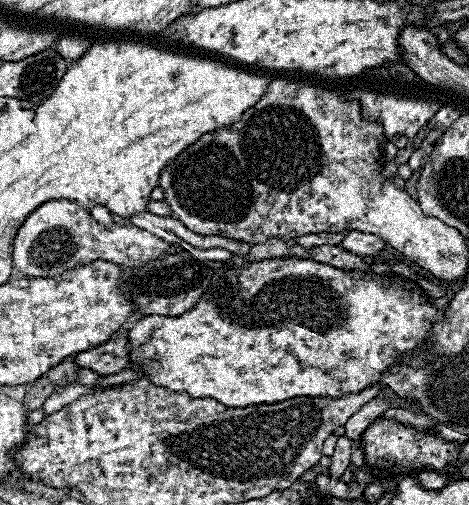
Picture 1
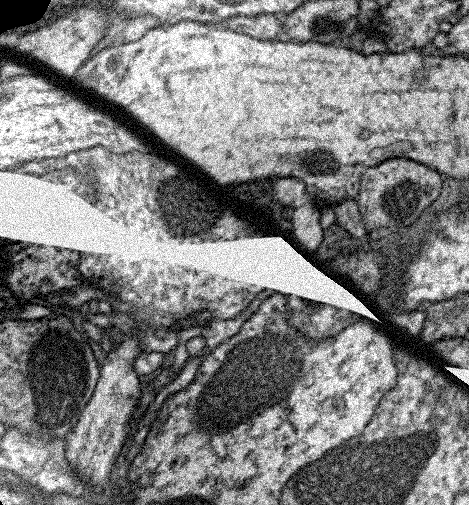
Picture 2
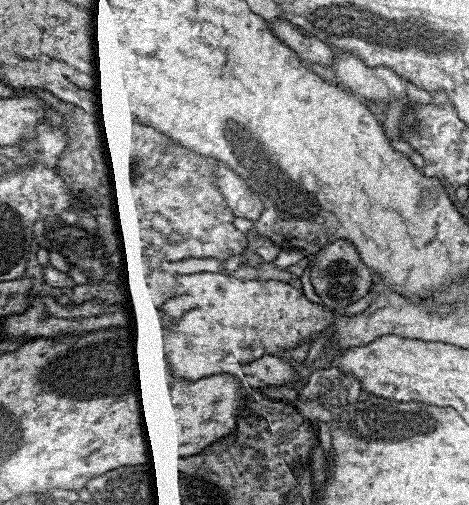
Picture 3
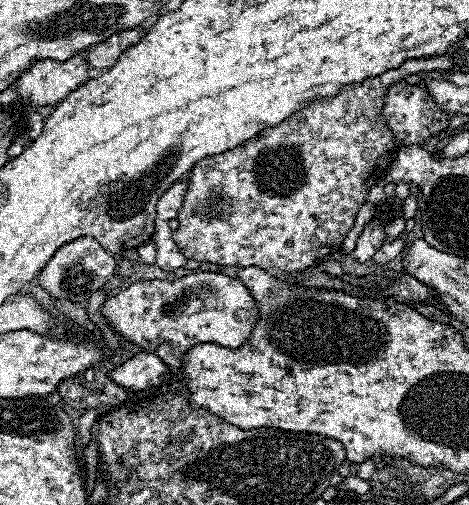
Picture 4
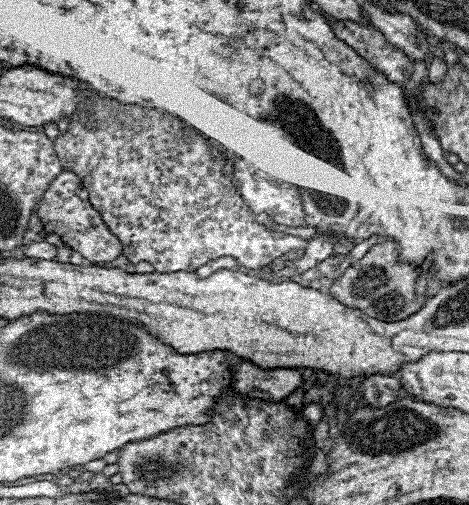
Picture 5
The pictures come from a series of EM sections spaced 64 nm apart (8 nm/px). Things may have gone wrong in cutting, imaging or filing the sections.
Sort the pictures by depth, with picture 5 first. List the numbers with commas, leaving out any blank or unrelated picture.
5, 3, 4, 2, 1

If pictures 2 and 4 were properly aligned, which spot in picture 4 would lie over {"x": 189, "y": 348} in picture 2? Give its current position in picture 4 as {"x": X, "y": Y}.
{"x": 340, "y": 270}

